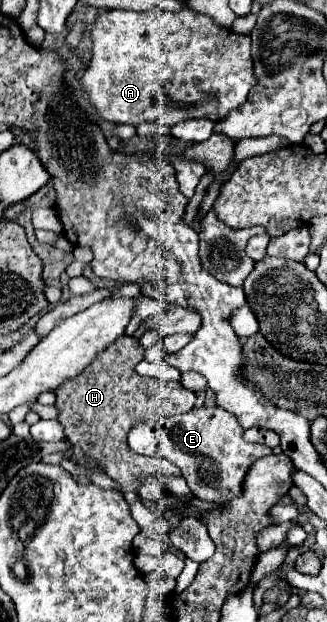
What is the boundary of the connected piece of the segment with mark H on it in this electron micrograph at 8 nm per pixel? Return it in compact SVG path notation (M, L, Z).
M121 336L111 348L107 348L75 382L61 386L57 394L57 410L59 422L65 428L65 438L71 444L67 454L49 454L43 456L45 464L59 464L63 458L71 462L83 458L97 458L107 476L111 476L123 490L135 490L139 486L137 478L151 474L175 474L181 476L171 462L161 458L147 458L131 454L127 446L127 434L133 426L143 421L156 421L162 416L184 414L195 406L195 392L179 386L179 382L165 382L157 378L143 378L135 374L135 364L143 360L145 350L139 346L135 338Z

